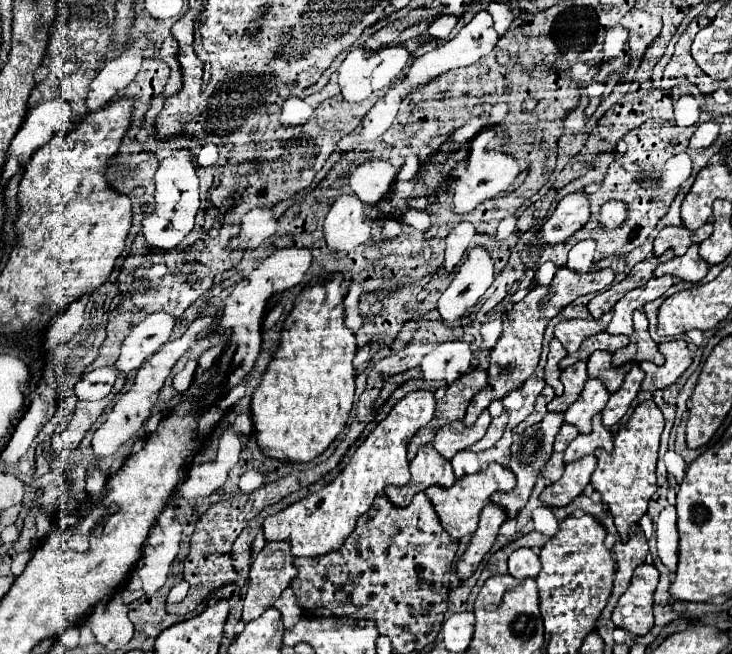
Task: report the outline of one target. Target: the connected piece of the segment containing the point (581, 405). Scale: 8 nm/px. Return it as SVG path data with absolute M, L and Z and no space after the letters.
M588 379L580 397L568 407L566 411L566 423L578 427L580 433L592 431L592 415L600 413L608 401L610 393L598 379Z

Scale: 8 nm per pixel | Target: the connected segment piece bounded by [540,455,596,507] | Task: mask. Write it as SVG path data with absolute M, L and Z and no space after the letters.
M586 455L578 461L568 463L564 469L564 475L556 483L550 483L542 491L540 501L548 507L568 505L574 497L578 497L584 491L594 469L596 469L596 457L594 455Z

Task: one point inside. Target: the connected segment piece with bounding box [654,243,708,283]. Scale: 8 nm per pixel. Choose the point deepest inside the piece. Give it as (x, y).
(691, 267)

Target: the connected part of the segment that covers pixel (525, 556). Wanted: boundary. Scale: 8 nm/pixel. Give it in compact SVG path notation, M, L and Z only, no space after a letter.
M520 547L518 551L514 551L508 557L508 573L516 579L524 579L524 577L536 577L540 569L540 559L538 555L528 549L528 547Z

